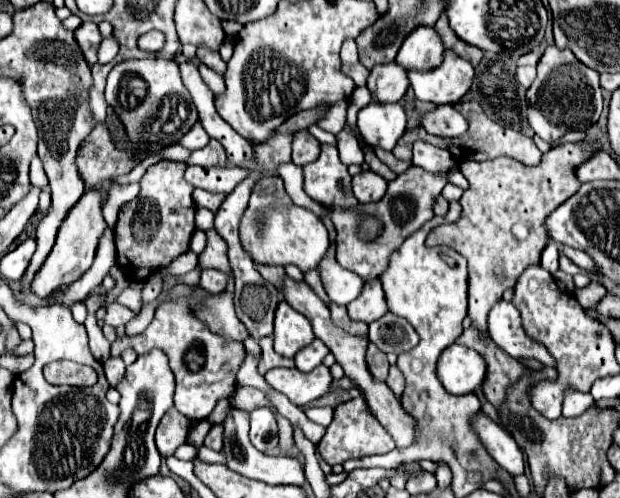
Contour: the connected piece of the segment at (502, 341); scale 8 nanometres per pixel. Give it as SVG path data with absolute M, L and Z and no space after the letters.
M497 302L487 318L489 334L497 346L501 346L513 358L537 358L541 364L555 366L555 360L545 346L531 340L521 324L519 310L511 302Z

